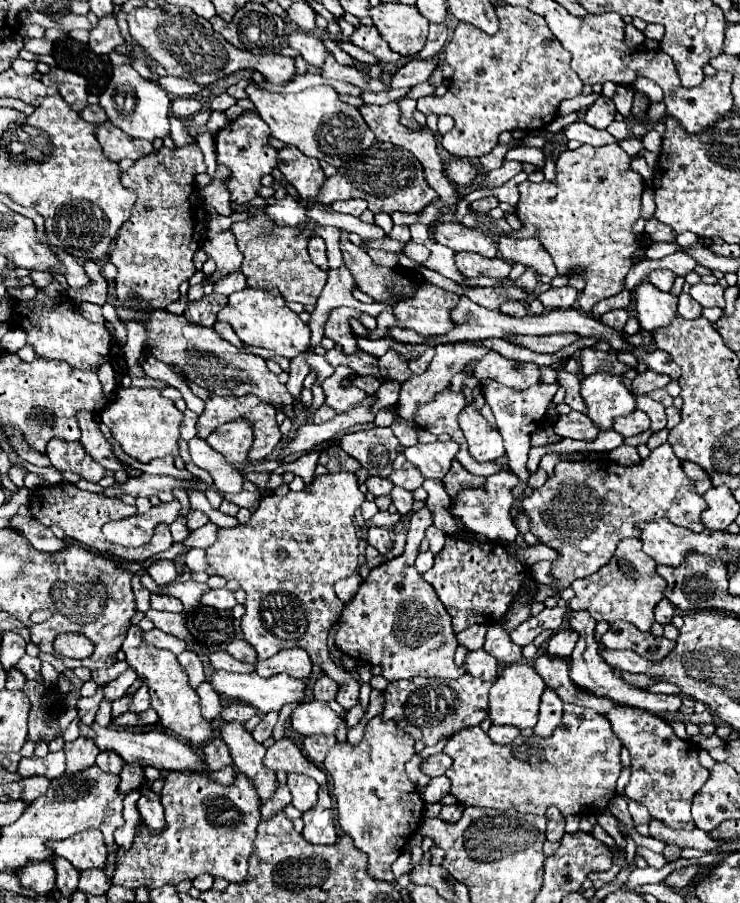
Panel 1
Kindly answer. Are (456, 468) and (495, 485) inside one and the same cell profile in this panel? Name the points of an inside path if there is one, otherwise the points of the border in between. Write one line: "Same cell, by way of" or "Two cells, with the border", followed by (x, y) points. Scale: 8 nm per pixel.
Two cells, with the border (452, 500), (456, 499), (458, 497), (458, 494), (460, 494), (460, 492), (463, 492), (464, 490), (482, 487), (485, 484), (486, 478)

